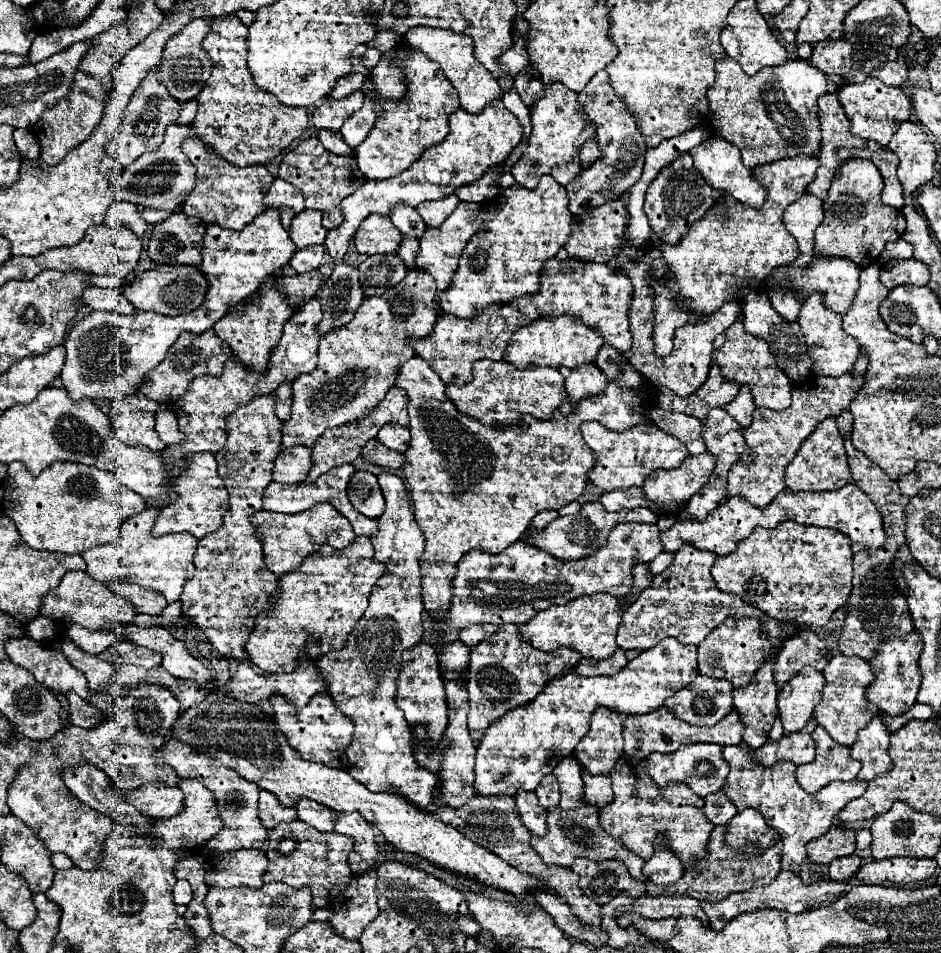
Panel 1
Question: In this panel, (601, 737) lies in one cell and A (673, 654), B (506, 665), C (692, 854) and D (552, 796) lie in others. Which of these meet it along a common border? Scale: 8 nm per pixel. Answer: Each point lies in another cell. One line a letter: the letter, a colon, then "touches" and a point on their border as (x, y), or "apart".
A: touches (590, 720)
B: apart
C: touches (614, 763)
D: apart

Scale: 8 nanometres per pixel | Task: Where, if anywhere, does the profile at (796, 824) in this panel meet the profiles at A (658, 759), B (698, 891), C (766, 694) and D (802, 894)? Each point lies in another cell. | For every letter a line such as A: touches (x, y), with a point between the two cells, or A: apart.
A: touches (725, 764)
B: touches (781, 854)
C: touches (748, 746)
D: touches (789, 870)

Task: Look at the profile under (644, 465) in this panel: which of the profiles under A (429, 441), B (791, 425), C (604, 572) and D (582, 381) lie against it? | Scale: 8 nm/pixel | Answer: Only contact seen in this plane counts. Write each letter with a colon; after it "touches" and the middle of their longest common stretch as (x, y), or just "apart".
A: touches (607, 427)
B: apart
C: apart
D: apart

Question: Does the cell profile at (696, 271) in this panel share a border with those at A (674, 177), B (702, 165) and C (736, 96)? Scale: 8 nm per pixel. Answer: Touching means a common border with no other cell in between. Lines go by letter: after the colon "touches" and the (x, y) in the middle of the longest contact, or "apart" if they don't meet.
A: touches (687, 231)
B: touches (749, 205)
C: touches (784, 158)

